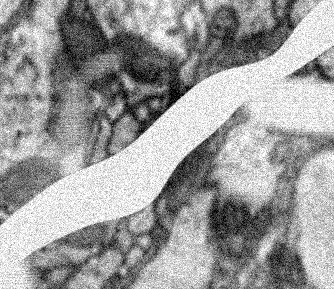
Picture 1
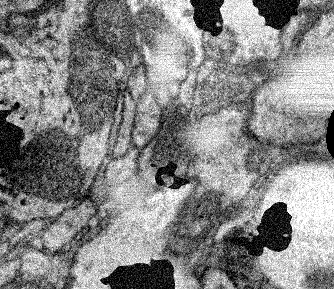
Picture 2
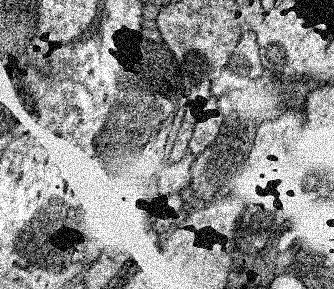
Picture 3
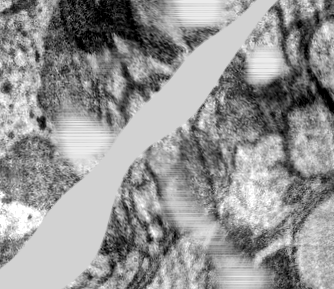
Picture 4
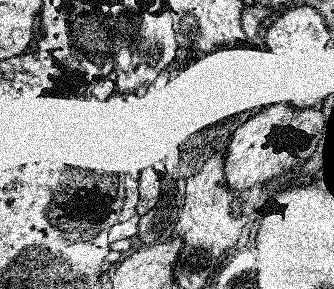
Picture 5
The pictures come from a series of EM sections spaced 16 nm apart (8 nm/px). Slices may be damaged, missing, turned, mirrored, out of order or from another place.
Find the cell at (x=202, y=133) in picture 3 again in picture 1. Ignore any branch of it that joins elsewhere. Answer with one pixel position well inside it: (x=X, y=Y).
(x=127, y=130)

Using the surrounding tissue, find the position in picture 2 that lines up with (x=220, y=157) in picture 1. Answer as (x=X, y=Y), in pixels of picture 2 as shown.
(x=200, y=149)

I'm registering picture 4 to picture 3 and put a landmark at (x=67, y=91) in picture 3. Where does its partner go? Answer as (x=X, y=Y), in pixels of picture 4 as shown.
(x=6, y=49)

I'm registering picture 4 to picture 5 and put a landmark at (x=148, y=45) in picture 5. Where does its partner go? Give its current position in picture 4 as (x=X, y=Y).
(x=146, y=36)

